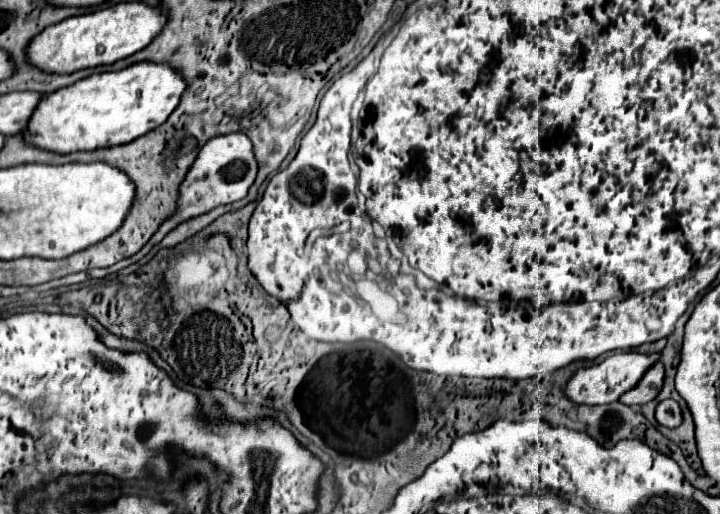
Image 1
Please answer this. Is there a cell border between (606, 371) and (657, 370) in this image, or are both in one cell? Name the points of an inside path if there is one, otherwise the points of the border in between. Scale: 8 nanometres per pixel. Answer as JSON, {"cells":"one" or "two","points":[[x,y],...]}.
{"cells":"two","points":[[619,400],[620,395],[635,387],[638,381],[642,379],[642,375],[655,362],[659,362]]}

